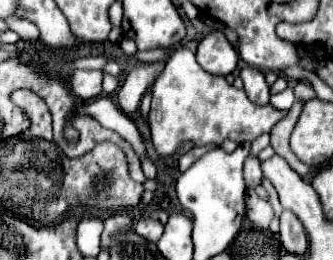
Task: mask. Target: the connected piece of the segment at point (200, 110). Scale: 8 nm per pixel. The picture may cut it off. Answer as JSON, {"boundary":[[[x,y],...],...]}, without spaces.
{"boundary":[[[177,49],[165,63],[165,69],[153,83],[153,101],[149,111],[151,139],[159,155],[167,157],[179,149],[179,145],[191,141],[195,147],[217,143],[225,139],[235,143],[253,141],[261,133],[269,133],[287,111],[277,111],[271,105],[255,105],[247,99],[245,91],[235,89],[225,77],[211,75],[197,65],[195,53],[189,49]]]}

